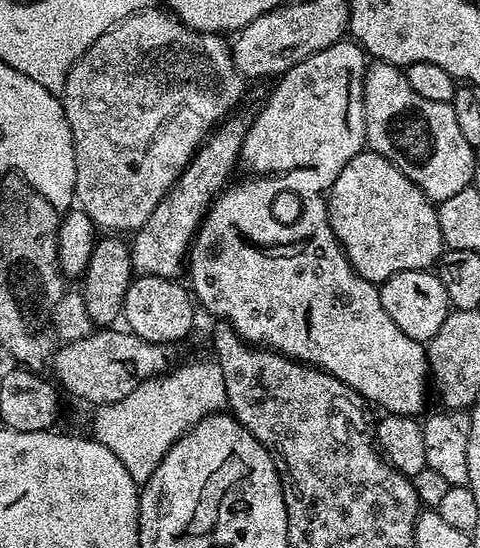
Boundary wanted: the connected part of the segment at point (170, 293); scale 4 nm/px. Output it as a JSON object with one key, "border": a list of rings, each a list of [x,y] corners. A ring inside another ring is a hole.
{"border":[[[142,274],[134,277],[127,288],[123,311],[123,322],[130,334],[139,336],[144,342],[163,346],[178,344],[177,342],[183,341],[192,332],[195,302],[190,291],[179,283],[180,281],[163,276]]]}

